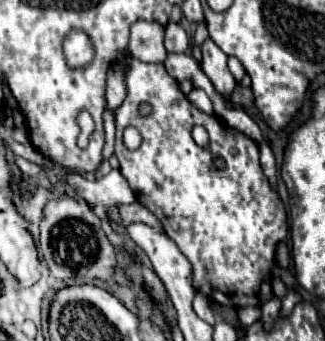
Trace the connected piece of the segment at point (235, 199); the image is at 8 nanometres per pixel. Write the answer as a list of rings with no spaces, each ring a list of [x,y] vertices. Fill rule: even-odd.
[[[131,59],[125,71],[125,85],[129,89],[127,99],[115,113],[115,155],[121,163],[123,177],[129,181],[139,203],[143,203],[163,223],[165,235],[171,237],[181,253],[191,261],[193,283],[201,293],[205,293],[211,301],[229,307],[261,307],[273,295],[269,271],[275,265],[277,243],[287,237],[287,213],[277,191],[269,187],[269,181],[261,171],[257,143],[239,131],[225,127],[217,117],[205,115],[195,109],[189,99],[179,91],[177,81],[165,71],[165,65],[149,65]],[[143,101],[153,105],[153,113],[149,117],[139,115],[139,103]],[[129,125],[137,127],[143,135],[143,143],[137,151],[129,151],[123,145],[123,129]],[[195,125],[203,125],[207,129],[209,149],[201,149],[193,141],[191,129]],[[215,155],[227,161],[227,173],[219,175],[211,169]]]

